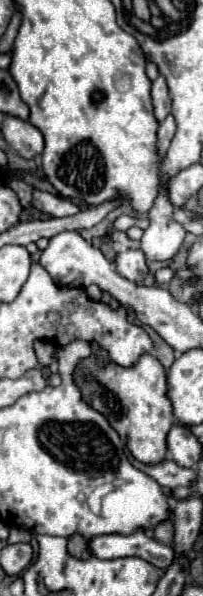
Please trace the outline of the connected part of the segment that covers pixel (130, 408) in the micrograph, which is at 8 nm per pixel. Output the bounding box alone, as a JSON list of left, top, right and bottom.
[75,355,175,465]

